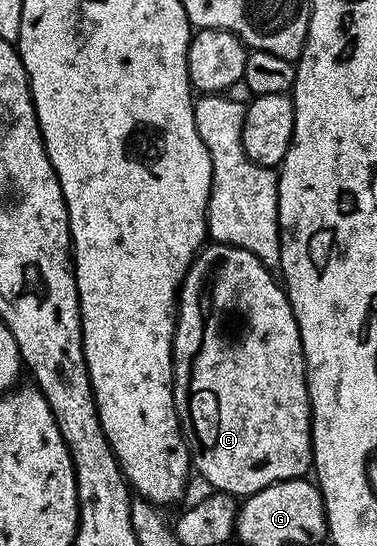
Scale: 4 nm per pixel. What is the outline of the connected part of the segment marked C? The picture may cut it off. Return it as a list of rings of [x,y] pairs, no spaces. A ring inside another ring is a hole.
[[[209,243],[196,253],[192,264],[188,268],[188,273],[184,275],[184,283],[180,285],[180,295],[178,297],[178,307],[176,310],[176,329],[174,330],[174,338],[172,339],[172,393],[174,394],[174,402],[176,403],[176,413],[180,419],[180,430],[184,434],[184,441],[188,443],[188,454],[190,464],[193,469],[200,471],[200,476],[217,492],[227,492],[228,495],[237,498],[247,498],[258,490],[262,490],[271,484],[277,484],[283,480],[299,480],[309,475],[312,463],[312,407],[308,401],[308,374],[304,370],[304,347],[302,346],[302,338],[298,330],[298,322],[294,318],[294,310],[288,301],[288,293],[284,291],[281,281],[274,277],[273,269],[266,267],[262,262],[258,262],[258,258],[254,258],[254,254],[250,254],[250,250],[242,250],[238,246],[230,246],[229,244]]]

